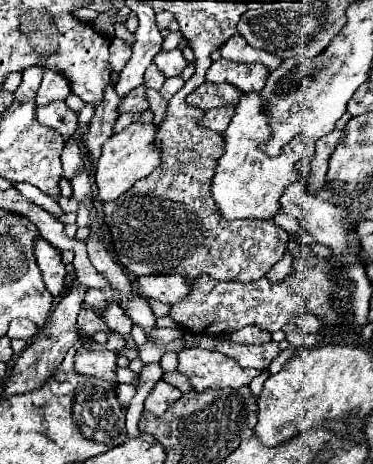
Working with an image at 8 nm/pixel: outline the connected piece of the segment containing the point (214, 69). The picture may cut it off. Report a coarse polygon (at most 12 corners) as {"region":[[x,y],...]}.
{"region":[[213,61],[211,83],[231,83],[243,93],[261,91],[269,69],[261,63]]}

